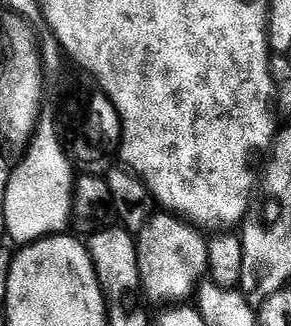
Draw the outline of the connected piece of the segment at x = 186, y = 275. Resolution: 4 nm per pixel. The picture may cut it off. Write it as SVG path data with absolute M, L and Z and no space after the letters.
M169 211L154 212L153 217L143 227L143 231L136 234L135 240L138 255L138 271L141 276L143 296L163 307L177 307L196 294L202 281L206 280L209 271L209 241L201 238L202 234L190 222L174 215Z

